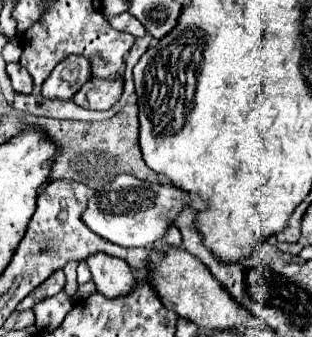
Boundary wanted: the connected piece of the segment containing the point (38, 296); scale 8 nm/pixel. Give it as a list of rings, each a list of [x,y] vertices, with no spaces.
[[[56,271],[54,275],[50,275],[50,279],[46,279],[46,283],[42,283],[42,287],[36,287],[26,299],[22,299],[22,303],[18,303],[18,311],[26,311],[26,309],[32,309],[38,301],[42,299],[48,299],[56,293],[60,293],[64,289],[64,271]]]

